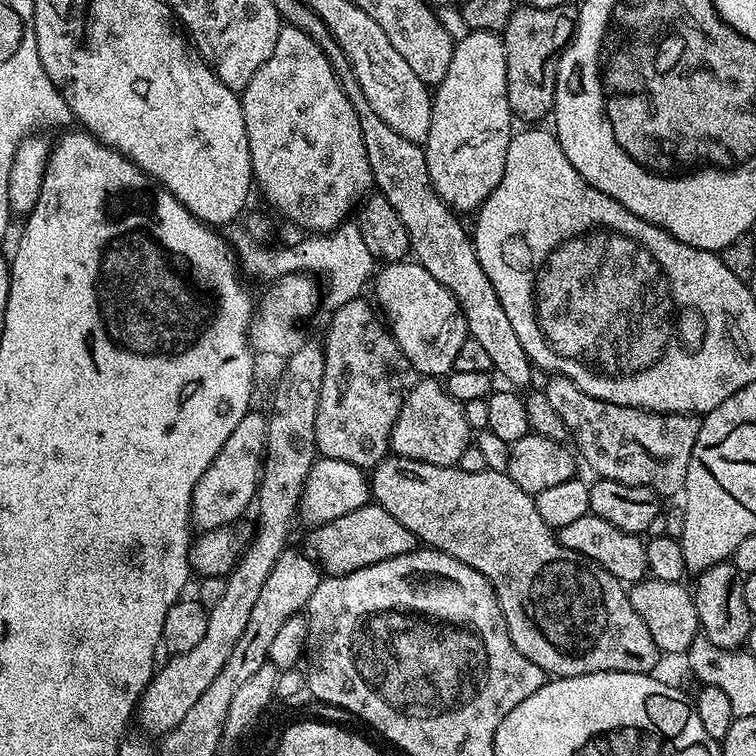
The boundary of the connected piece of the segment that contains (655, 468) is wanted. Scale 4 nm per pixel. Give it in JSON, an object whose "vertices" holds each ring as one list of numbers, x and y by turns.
{"vertices":[[552,374,547,379,548,385,543,385,542,391,550,400,550,405,554,406,558,418,566,422,571,443,579,459,583,463,585,460,597,472,595,475,599,479,626,482,630,486,646,486,661,498,672,496,675,492,676,495,683,493,690,454,694,454,694,442,698,442,701,421,699,415,686,412,647,412,641,408,618,406,614,402,599,400,578,390,578,386,574,386,574,382,570,382,570,378,565,376]]}

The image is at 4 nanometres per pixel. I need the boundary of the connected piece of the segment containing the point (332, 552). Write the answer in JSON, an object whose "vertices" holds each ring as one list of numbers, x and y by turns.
{"vertices":[[370,502,350,514,342,514,342,518,334,518,334,522,315,525,309,532,312,533,308,536,306,551,319,564,325,577,345,576,354,570,386,562,395,556,410,554,418,547,416,535,406,530,406,526,398,522,398,518,393,518,375,502]]}

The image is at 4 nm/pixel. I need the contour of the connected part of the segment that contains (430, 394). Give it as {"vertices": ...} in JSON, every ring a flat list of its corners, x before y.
{"vertices":[[420,378,417,381,409,387,394,422,391,451,418,462,459,465,462,454,470,446,470,429,463,403,454,399,439,379]]}

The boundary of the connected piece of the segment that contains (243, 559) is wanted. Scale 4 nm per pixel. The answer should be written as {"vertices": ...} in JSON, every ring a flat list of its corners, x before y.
{"vertices":[[306,342,293,356,283,361,284,373,276,384,276,393,272,396,272,412,268,417,268,446,262,457,262,475,254,501,256,512,256,537,247,541,239,560,226,577,226,591,218,604,210,609,206,638,182,654,168,658,159,665,152,681,140,695,138,720,148,732,167,734,202,698,206,686,214,682,218,670,226,666,226,658,238,646,246,622,250,622,250,610,258,602,262,585,274,570,274,562,289,547,288,535,292,532,292,523,297,523,300,499,304,493,304,483,310,470,317,462,316,435,314,418,318,418,318,398,322,394,324,377,324,350,319,343]]}

